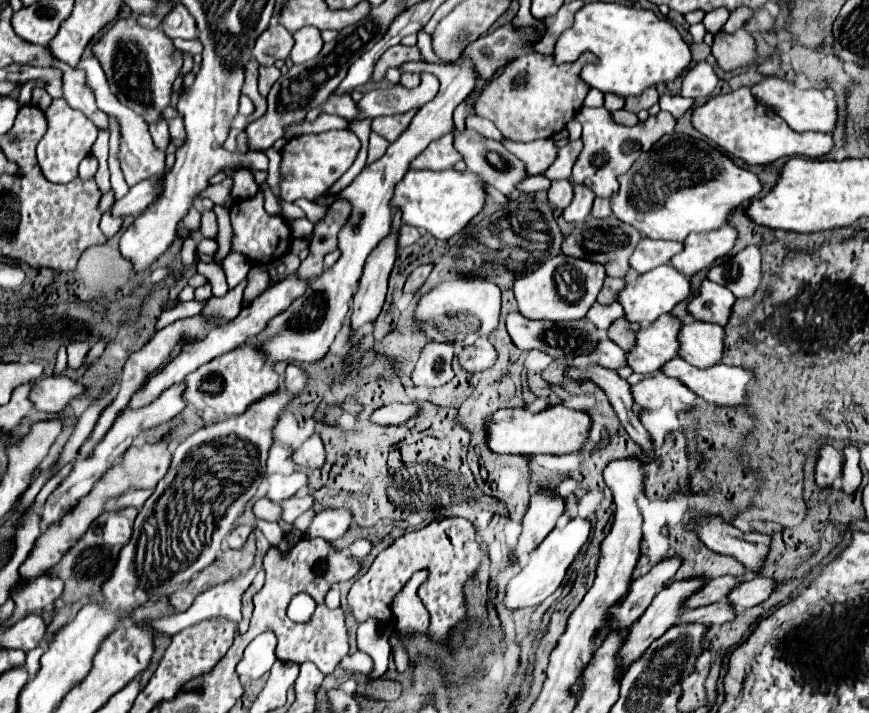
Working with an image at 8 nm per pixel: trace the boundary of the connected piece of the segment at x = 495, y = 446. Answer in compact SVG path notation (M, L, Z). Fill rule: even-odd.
M551 406L541 412L531 412L529 408L505 408L487 416L485 420L485 436L487 448L497 454L569 454L585 448L589 440L589 416L571 410L565 406Z

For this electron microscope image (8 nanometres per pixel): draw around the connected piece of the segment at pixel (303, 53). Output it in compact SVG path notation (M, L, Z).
M301 28L297 32L293 32L293 50L291 50L291 60L293 64L301 64L301 62L307 62L311 58L315 58L319 54L319 48L323 48L323 40L321 40L321 34L317 28Z

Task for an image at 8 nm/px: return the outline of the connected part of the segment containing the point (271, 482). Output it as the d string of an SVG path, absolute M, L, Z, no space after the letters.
M303 472L293 474L269 474L267 476L267 498L271 502L283 502L287 496L293 496L299 488L307 486L307 476Z

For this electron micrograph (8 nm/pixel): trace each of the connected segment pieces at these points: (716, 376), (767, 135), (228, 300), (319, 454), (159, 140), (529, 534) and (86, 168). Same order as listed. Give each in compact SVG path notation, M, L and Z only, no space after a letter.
M679 356L671 358L669 362L665 362L661 372L665 376L675 378L681 384L685 384L691 392L695 392L705 402L713 402L717 406L737 406L737 404L741 404L745 388L755 382L755 376L753 376L751 370L743 370L743 368L735 368L735 366L725 366L725 364L715 364L715 366L709 366L709 368L695 368L693 364L687 364Z
M747 86L727 94L717 94L709 98L703 106L695 106L691 124L697 132L713 140L731 158L741 158L747 164L771 164L787 156L819 158L833 148L833 140L829 134L793 132L791 128L787 128L783 118L775 116L775 112L767 106L755 102Z
M243 280L239 286L235 286L233 290L229 290L225 296L207 300L207 304L205 304L203 310L201 310L201 316L203 316L203 318L217 316L217 318L223 318L225 322L233 320L233 318L239 314L239 310L241 310L239 298L243 296L243 288L245 288L245 280Z
M311 434L301 448L293 452L293 462L303 468L321 468L325 462L325 448L317 434Z
M165 120L149 124L149 132L151 132L151 138L153 138L153 142L155 142L155 146L159 150L165 150L169 146L169 130L167 130L167 122Z
M535 490L531 494L529 510L523 516L521 536L509 554L509 562L515 564L519 560L519 556L535 550L535 544L539 544L539 540L543 540L543 536L547 536L553 530L557 518L563 514L563 510L565 510L563 498L551 496L549 492L543 492L543 490Z
M87 156L81 164L79 164L79 176L83 176L83 180L93 178L97 172L97 160L93 156Z

